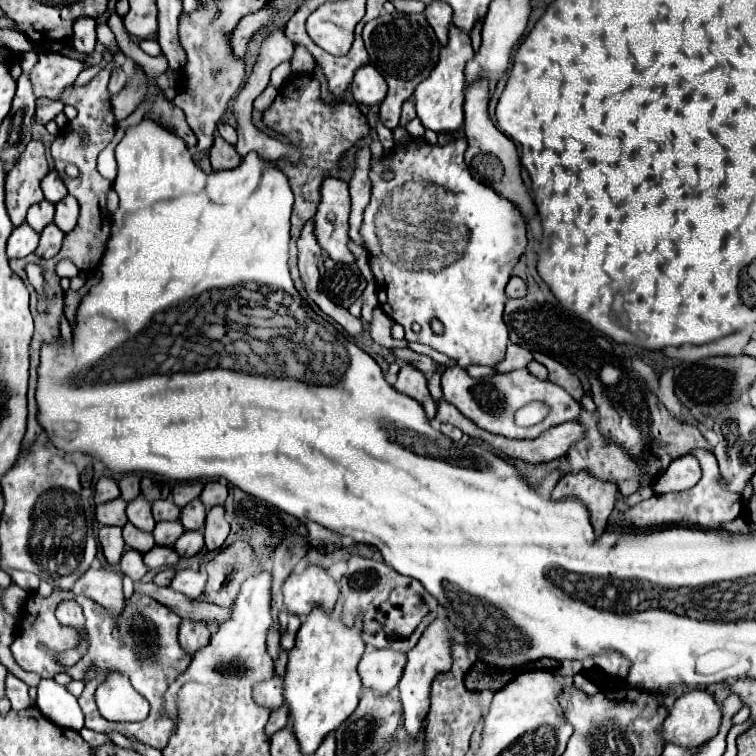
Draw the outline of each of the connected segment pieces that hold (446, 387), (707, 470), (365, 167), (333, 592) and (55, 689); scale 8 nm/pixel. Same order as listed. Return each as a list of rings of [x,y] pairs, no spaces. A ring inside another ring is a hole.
[[[448,367],[442,373],[442,391],[444,391],[444,399],[450,401],[472,423],[476,423],[488,433],[502,435],[508,439],[534,439],[550,427],[556,427],[566,421],[574,421],[582,411],[580,403],[574,397],[570,397],[562,387],[550,381],[536,379],[528,369],[516,369],[510,373],[494,373],[484,379],[472,379],[462,367]],[[532,401],[540,401],[548,405],[550,407],[548,417],[532,427],[518,427],[514,423],[514,413]]]
[[[702,449],[692,451],[692,455],[700,461],[702,479],[688,491],[654,495],[654,497],[642,501],[640,505],[628,509],[626,515],[636,527],[660,529],[664,525],[684,523],[684,525],[694,525],[694,527],[702,527],[702,529],[718,529],[722,521],[732,521],[734,517],[740,515],[744,501],[742,501],[742,497],[738,493],[728,493],[724,489],[724,481],[720,481],[720,471],[718,471],[716,457],[710,451],[702,451]]]
[[[364,147],[358,151],[356,159],[356,171],[350,181],[350,195],[352,195],[352,213],[350,213],[350,239],[358,245],[364,247],[364,241],[360,237],[360,227],[362,227],[362,217],[364,209],[370,201],[370,149]]]
[[[308,565],[300,573],[288,575],[282,585],[284,607],[288,613],[298,617],[308,615],[314,607],[332,611],[338,599],[338,585],[328,575],[326,569],[318,565]]]
[[[42,679],[38,685],[38,709],[60,727],[74,731],[84,727],[84,715],[76,697],[52,679]]]

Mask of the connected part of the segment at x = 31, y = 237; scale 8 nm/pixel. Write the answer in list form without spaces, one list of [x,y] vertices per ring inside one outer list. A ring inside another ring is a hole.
[[[26,223],[14,227],[10,239],[8,239],[8,257],[26,257],[36,251],[40,235]]]

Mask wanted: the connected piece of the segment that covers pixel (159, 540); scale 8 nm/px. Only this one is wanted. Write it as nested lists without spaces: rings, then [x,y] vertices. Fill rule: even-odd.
[[[162,521],[156,523],[152,535],[156,545],[174,545],[176,539],[184,533],[184,527],[180,525],[180,521]]]

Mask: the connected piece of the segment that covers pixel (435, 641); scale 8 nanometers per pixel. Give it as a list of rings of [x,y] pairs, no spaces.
[[[436,619],[422,633],[416,647],[412,651],[408,651],[408,663],[404,667],[404,675],[402,675],[402,679],[398,683],[400,699],[402,699],[402,705],[404,705],[404,729],[406,729],[408,737],[416,737],[420,733],[424,717],[426,717],[428,707],[430,707],[430,685],[432,685],[434,677],[440,671],[448,671],[450,665],[452,665],[450,635],[448,635],[446,623],[442,619]]]

